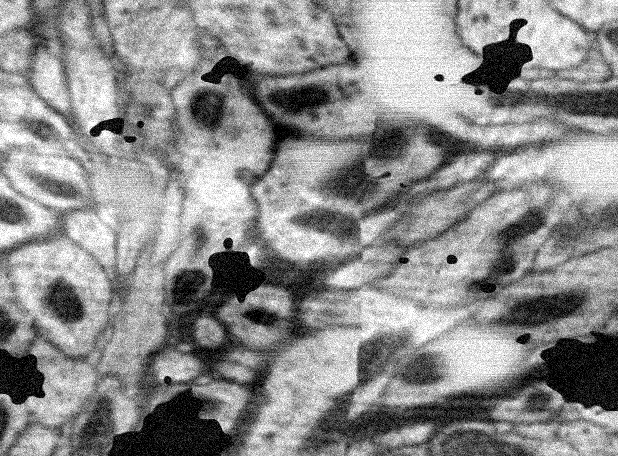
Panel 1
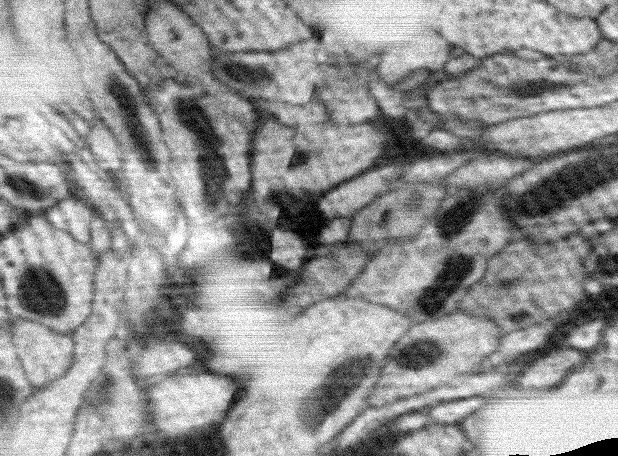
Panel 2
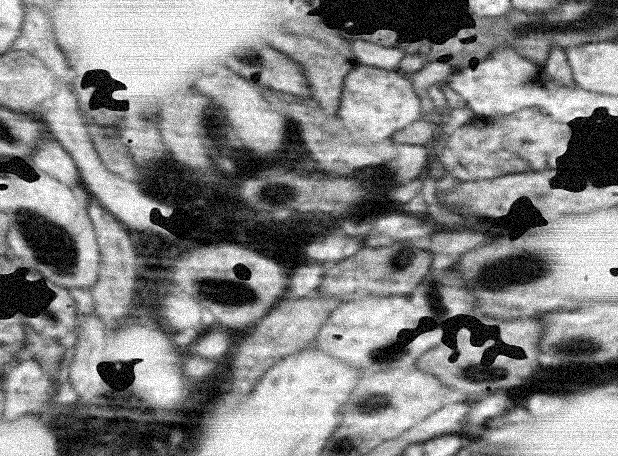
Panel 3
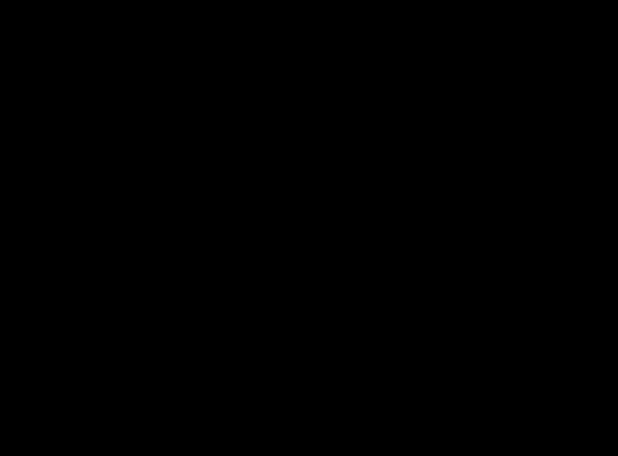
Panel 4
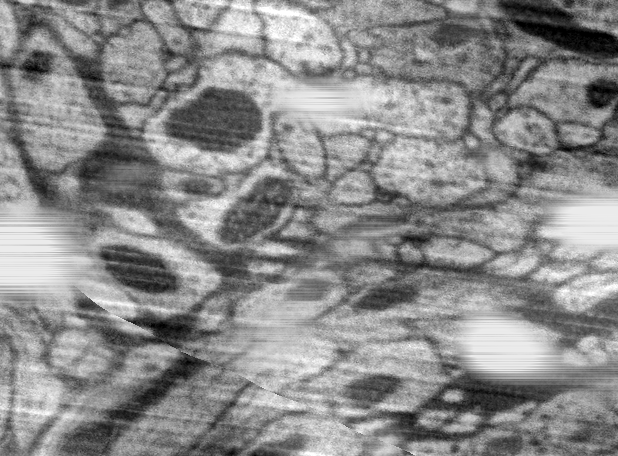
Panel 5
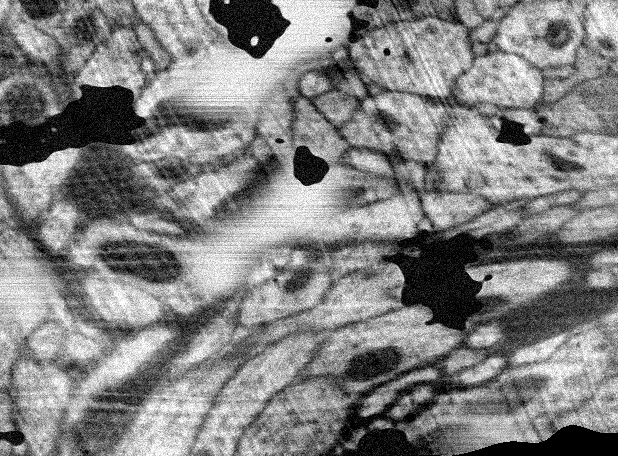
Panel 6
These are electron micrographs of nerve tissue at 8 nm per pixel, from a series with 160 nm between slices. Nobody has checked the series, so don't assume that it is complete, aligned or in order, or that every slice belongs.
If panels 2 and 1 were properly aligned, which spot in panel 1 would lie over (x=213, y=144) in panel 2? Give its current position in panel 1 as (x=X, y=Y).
(x=227, y=168)

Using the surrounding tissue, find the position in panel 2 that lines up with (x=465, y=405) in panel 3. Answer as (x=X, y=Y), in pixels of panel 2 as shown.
(x=493, y=357)

